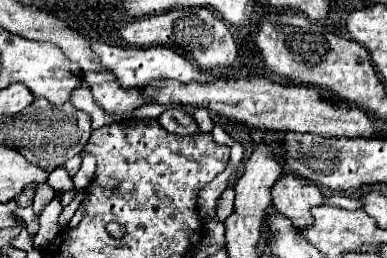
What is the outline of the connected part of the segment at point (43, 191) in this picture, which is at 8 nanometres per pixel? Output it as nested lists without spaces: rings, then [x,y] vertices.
[[[37,185],[35,197],[33,197],[33,203],[31,203],[31,207],[33,207],[33,211],[35,211],[37,217],[41,215],[41,211],[45,209],[45,205],[47,205],[53,197],[55,197],[55,191],[53,191],[49,185]]]

